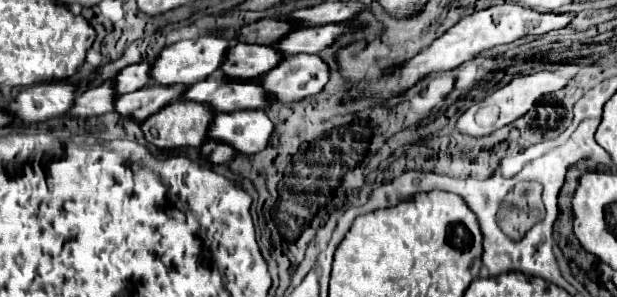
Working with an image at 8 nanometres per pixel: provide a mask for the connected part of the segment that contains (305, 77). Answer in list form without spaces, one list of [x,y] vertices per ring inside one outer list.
[[[318,55],[284,57],[270,73],[258,81],[278,97],[280,103],[292,103],[308,95],[320,93],[328,81],[328,65]]]

